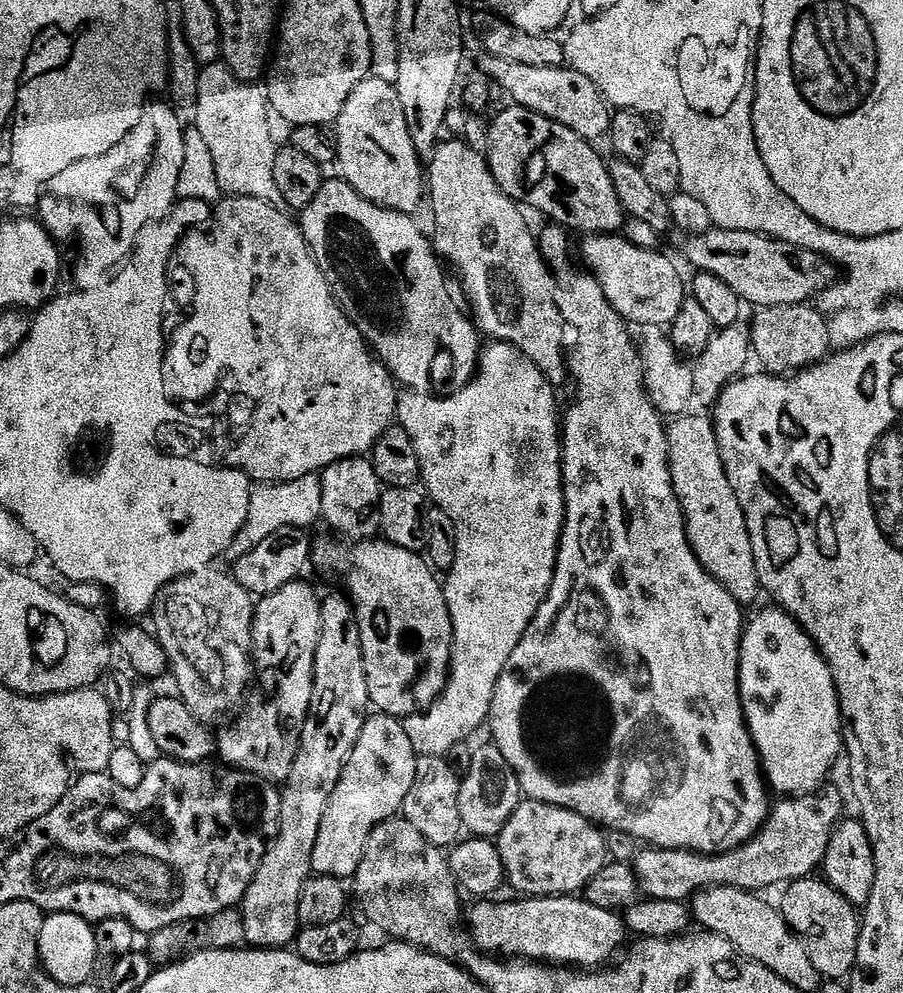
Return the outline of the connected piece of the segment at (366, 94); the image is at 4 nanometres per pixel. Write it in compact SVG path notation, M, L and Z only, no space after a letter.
M369 78L354 86L350 98L342 106L340 116L334 121L334 156L340 160L339 175L347 180L350 187L362 198L366 198L377 209L389 208L395 214L412 212L426 196L426 180L420 176L421 157L416 151L410 130L406 126L406 114L396 93L395 83Z

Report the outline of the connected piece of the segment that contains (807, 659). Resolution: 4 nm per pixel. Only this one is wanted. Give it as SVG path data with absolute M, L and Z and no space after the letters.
M771 607L762 609L753 620L751 617L742 629L739 656L740 710L744 713L747 734L752 739L752 748L758 757L759 767L762 769L770 788L788 788L788 792L796 792L800 796L800 788L805 788L805 790L808 788L819 789L823 785L823 780L827 778L832 763L837 763L840 760L840 756L836 753L836 727L842 723L840 718L840 696L836 692L836 683L832 677L832 671L815 642L809 638L808 633L801 628L799 622L793 616L789 616L787 612L779 607Z

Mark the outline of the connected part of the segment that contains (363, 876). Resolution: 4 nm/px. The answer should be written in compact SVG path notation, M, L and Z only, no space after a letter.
M383 820L372 829L364 843L354 883L361 910L382 931L389 932L393 941L437 954L451 950L452 923L460 910L461 893L441 849L418 834L410 821Z

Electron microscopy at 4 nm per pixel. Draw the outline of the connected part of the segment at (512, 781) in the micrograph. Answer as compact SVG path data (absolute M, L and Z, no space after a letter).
M495 746L480 748L468 764L468 773L463 773L460 782L460 823L468 828L473 837L494 838L504 828L505 821L514 812L522 799L520 783L514 770L502 758Z

